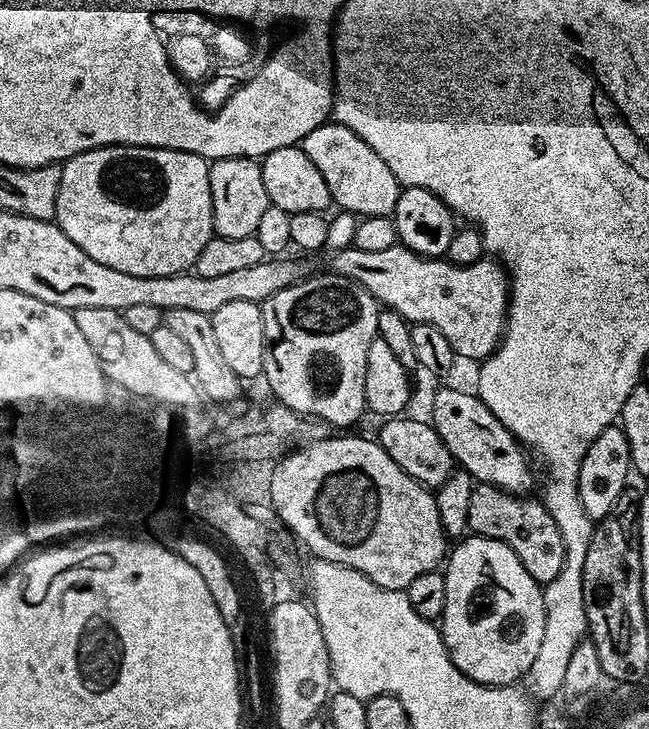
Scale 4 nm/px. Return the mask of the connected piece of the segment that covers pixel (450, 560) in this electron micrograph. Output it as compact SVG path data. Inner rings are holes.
M468 534L457 544L460 545L453 552L451 549L447 553L446 567L443 569L446 602L438 627L444 637L444 646L454 666L458 666L466 678L489 686L515 684L532 671L534 658L538 658L538 649L542 646L546 610L541 585L530 578L522 562L518 562L518 554L514 554L514 550L494 538Z

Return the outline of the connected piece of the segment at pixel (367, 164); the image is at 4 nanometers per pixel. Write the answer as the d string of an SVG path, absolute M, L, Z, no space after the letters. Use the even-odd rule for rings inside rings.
M325 122L306 134L302 147L306 158L318 166L332 195L333 205L339 211L351 212L357 218L392 215L402 185L394 178L390 166L386 166L386 162L382 162L354 130L335 122Z

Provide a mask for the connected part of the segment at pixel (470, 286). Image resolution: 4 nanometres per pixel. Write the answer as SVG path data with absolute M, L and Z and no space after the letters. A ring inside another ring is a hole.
M397 246L390 250L358 250L338 248L331 253L327 267L337 276L344 276L356 284L361 284L376 303L389 312L397 312L409 324L429 324L442 330L446 342L450 342L457 357L483 362L496 351L504 334L508 315L508 277L503 264L492 258L482 258L468 266L451 264L447 258L419 256L409 248Z

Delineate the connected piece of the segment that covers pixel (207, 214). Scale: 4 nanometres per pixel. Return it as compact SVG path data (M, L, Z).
M115 144L86 150L62 165L55 223L74 246L82 246L102 266L139 276L187 272L195 265L198 254L202 254L202 246L214 235L208 165L209 161L198 154L173 148Z

